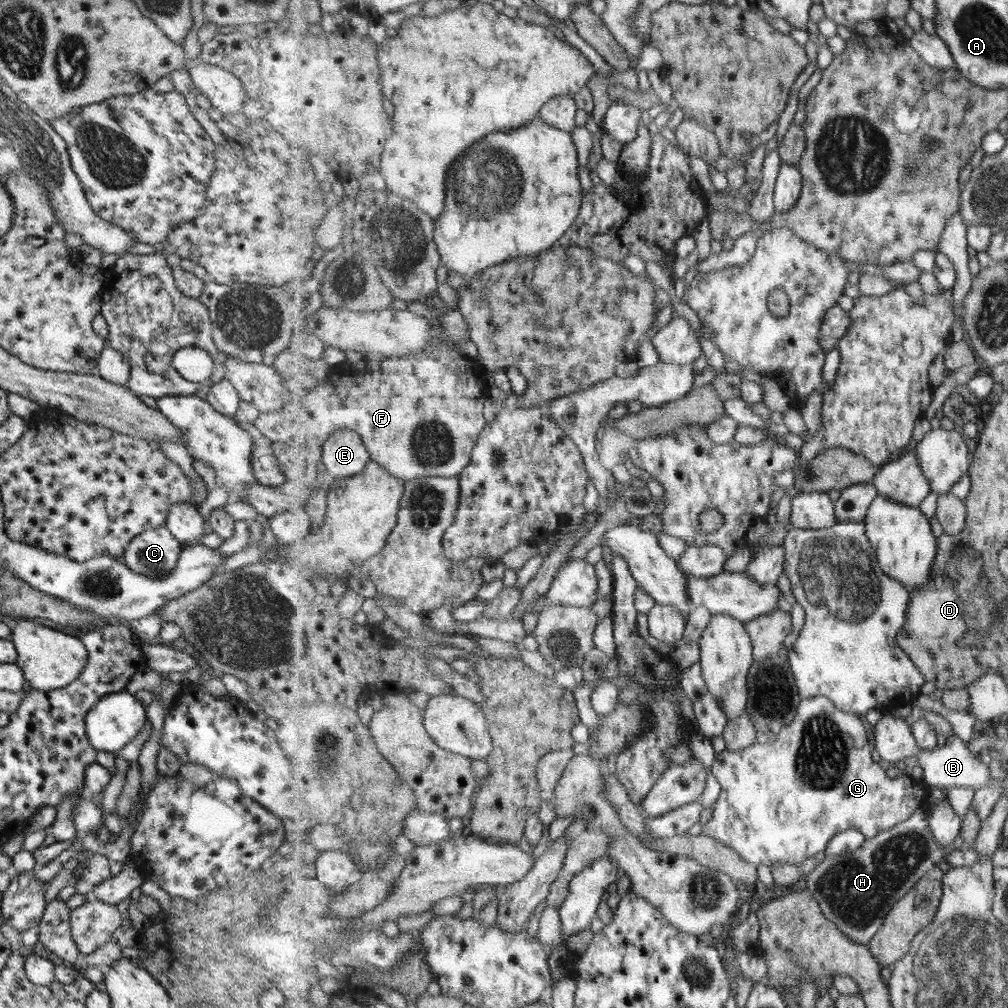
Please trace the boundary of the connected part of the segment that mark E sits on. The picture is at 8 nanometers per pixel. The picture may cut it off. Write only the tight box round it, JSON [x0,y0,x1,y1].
[322,429,371,479]

